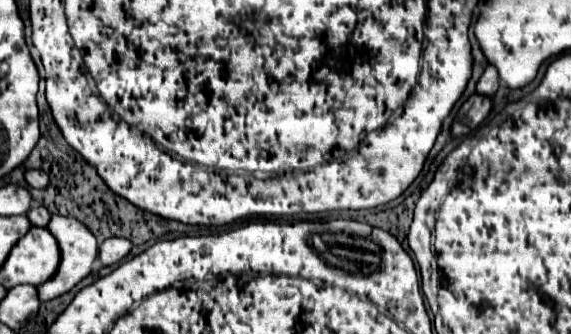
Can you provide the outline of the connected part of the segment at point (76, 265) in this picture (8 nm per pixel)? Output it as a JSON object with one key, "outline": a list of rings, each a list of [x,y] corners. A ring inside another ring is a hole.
{"outline":[[[53,216],[49,222],[49,230],[55,232],[55,238],[59,242],[59,248],[63,250],[63,264],[59,264],[59,270],[55,274],[55,278],[47,280],[45,284],[37,286],[39,290],[39,298],[43,302],[49,302],[57,296],[63,296],[65,292],[69,292],[73,286],[77,286],[83,278],[87,278],[93,270],[93,264],[97,260],[99,254],[99,244],[95,240],[95,236],[91,234],[91,230],[87,230],[87,226],[71,216]]]}

